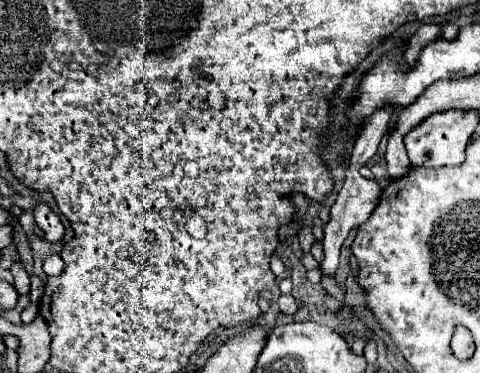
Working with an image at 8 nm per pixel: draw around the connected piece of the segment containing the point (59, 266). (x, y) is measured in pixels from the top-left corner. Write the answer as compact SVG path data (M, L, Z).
M57 253L49 255L49 257L45 259L45 263L43 263L45 275L61 275L61 273L63 273L63 267L65 267L65 263L63 263L61 255L57 255Z

